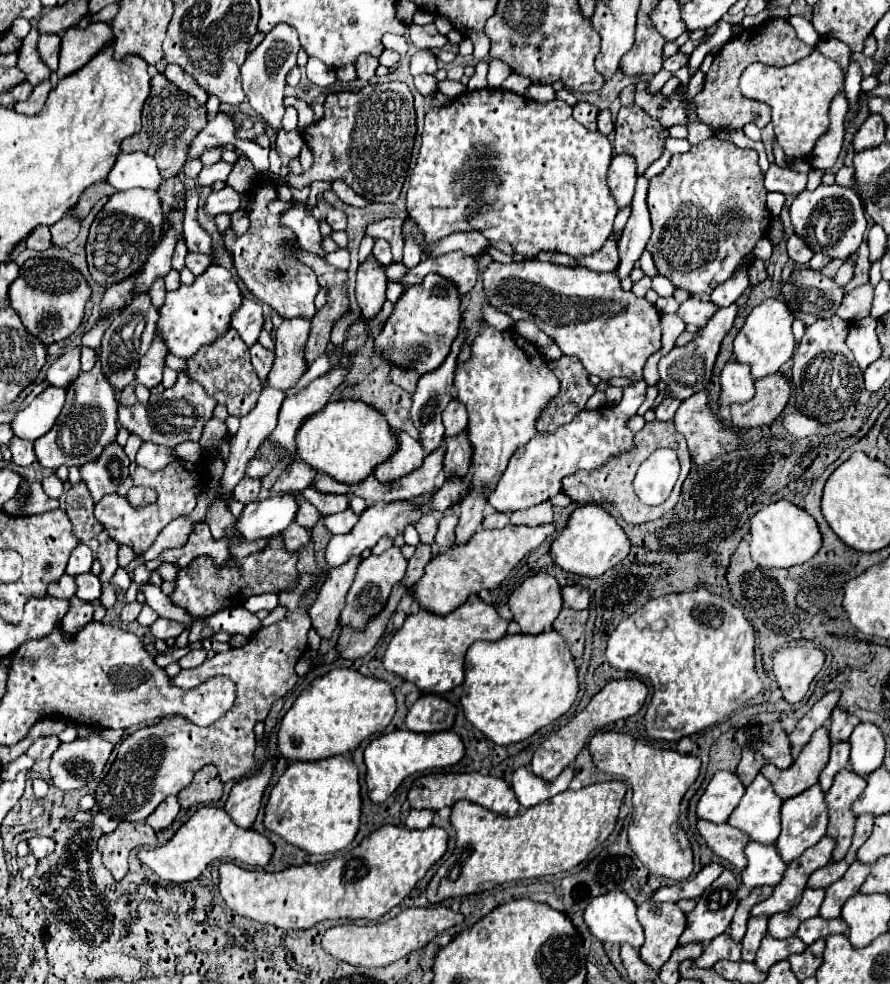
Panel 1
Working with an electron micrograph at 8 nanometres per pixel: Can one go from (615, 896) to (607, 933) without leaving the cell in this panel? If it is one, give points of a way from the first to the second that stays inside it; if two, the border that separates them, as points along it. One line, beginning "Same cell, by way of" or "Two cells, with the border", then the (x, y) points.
Same cell, by way of (609, 914)

